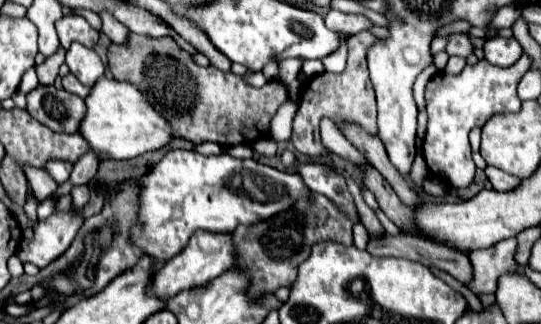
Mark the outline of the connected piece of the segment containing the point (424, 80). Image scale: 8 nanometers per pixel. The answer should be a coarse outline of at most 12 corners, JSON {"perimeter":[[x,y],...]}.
{"perimeter":[[434,65],[426,67],[413,85],[419,111],[426,106],[425,86],[438,73]]}

